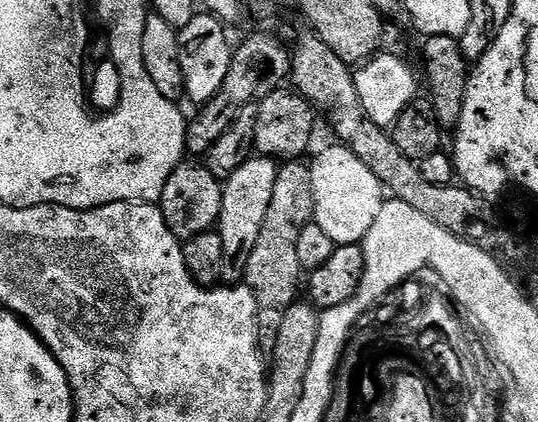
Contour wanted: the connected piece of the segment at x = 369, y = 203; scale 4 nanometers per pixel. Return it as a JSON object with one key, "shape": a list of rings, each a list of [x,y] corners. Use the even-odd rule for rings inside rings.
{"shape":[[[334,144],[310,161],[312,192],[315,194],[314,223],[338,245],[353,245],[365,239],[385,201],[382,184],[353,151]]]}

